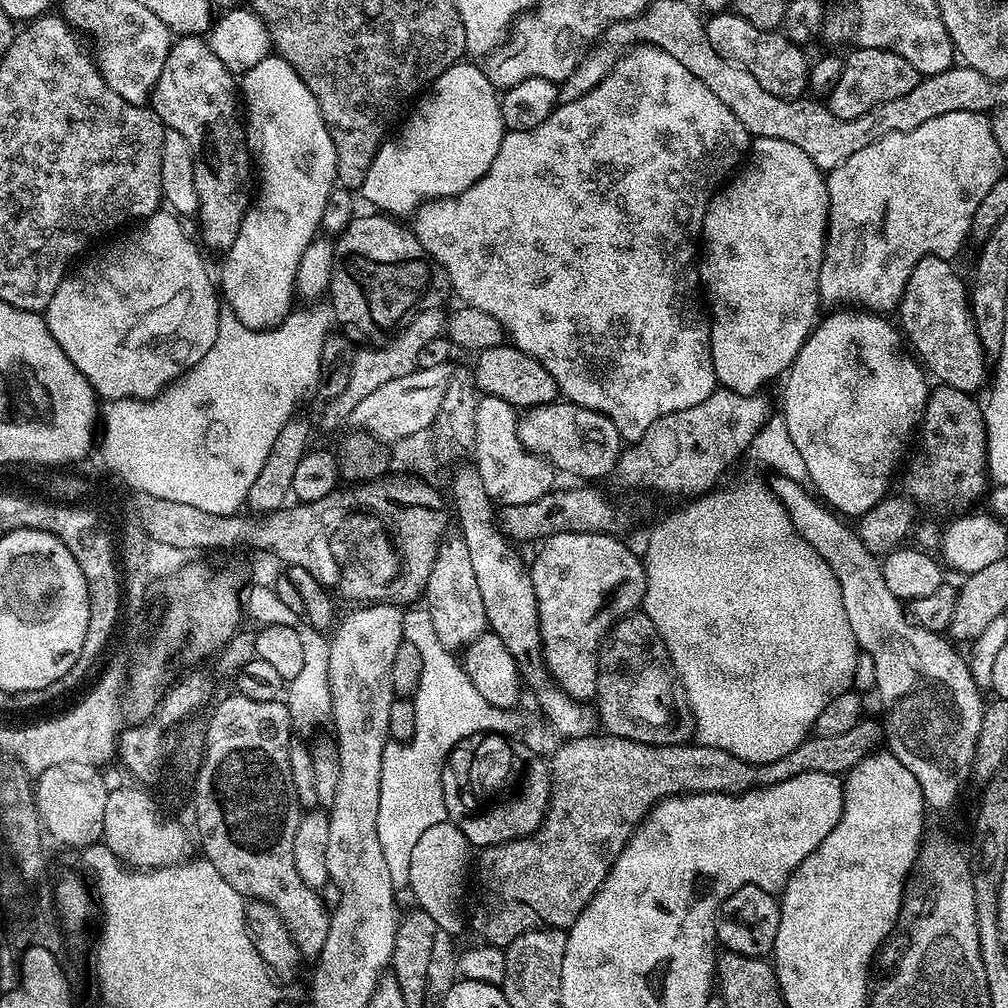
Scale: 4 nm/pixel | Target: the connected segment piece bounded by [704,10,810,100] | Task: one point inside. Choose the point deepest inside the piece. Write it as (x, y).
(778, 65)

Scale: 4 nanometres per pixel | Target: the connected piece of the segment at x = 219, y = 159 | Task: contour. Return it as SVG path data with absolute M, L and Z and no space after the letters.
M203 35L199 36L180 36L175 41L170 50L170 54L166 58L166 66L162 66L162 74L158 74L158 82L156 88L152 92L150 101L151 111L155 112L161 124L165 129L173 128L178 130L178 134L182 134L182 138L186 138L186 142L190 142L190 150L192 151L192 165L194 166L194 190L198 190L198 221L200 220L200 236L204 239L203 247L205 249L213 248L214 251L220 254L227 253L230 246L234 246L234 238L238 238L238 230L242 226L242 218L248 210L250 203L250 192L248 196L248 183L253 183L254 180L254 164L250 159L250 149L246 139L246 128L242 123L242 116L236 113L236 100L238 104L238 80L237 77L227 68L222 66L221 60L218 59L218 54L214 54L214 50L210 50L207 39Z

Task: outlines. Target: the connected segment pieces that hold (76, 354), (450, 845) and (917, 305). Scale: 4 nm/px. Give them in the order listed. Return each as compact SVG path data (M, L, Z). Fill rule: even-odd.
M171 211L155 212L147 220L137 223L135 227L128 230L133 230L133 232L125 231L123 233L125 236L121 240L106 245L97 256L90 257L81 268L73 267L58 286L58 290L54 290L54 298L50 298L46 309L50 334L54 334L58 346L62 346L66 358L92 383L92 389L96 391L97 397L104 399L105 396L105 401L151 400L153 396L159 396L168 385L175 384L185 372L190 371L198 362L202 362L202 358L206 358L206 350L210 350L210 346L214 346L214 342L218 338L222 300L218 295L213 273L212 276L208 273L208 268L204 265L203 258L200 257L201 249L199 247L196 249L192 245L191 238L184 233L184 228L179 223L183 224Z
M447 820L430 826L418 838L417 845L414 846L413 853L410 856L410 878L408 879L408 890L412 892L415 900L418 902L417 907L424 911L428 917L434 919L438 923L443 932L451 936L466 926L466 918L462 916L462 896L464 890L464 882L466 880L466 872L468 870L468 852L470 853L470 845L465 835L458 830L456 824Z
M927 256L917 262L900 299L898 324L911 351L933 377L937 376L939 383L976 394L984 384L986 357L968 308L969 289L952 266L952 260L937 256Z

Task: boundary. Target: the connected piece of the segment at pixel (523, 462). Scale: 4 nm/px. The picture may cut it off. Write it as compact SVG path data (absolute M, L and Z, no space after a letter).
M481 395L477 399L474 410L474 465L482 478L486 494L500 506L538 502L538 498L552 491L558 479L556 469L543 456L536 456L530 450L526 450L526 446L522 446L518 438L517 419L517 409L502 402L502 398Z

